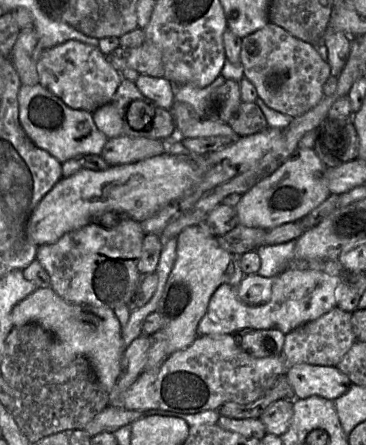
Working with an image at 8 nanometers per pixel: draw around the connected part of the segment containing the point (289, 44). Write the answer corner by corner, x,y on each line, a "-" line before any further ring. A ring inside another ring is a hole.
272,22
242,38
240,66
242,74
254,84
261,99
270,108
292,118
321,102
325,97
323,85
331,76
330,65
313,44
298,39

